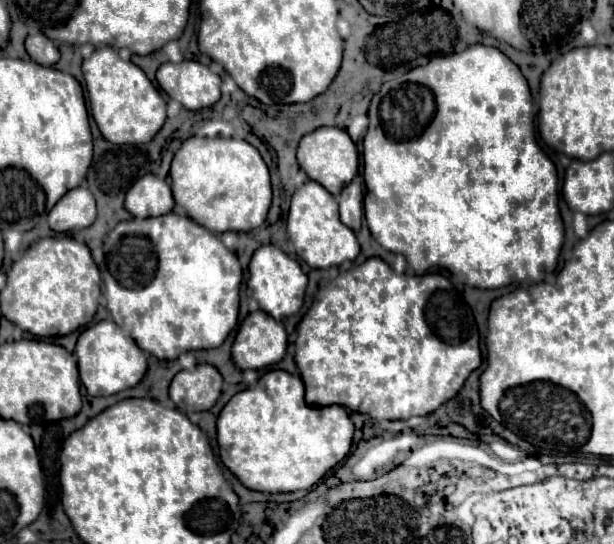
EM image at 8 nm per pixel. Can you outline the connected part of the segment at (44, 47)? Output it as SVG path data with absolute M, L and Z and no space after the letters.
M33 34L25 40L27 54L41 66L53 66L59 60L59 50L45 34Z

